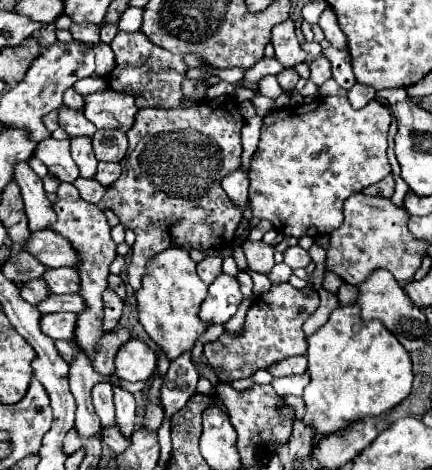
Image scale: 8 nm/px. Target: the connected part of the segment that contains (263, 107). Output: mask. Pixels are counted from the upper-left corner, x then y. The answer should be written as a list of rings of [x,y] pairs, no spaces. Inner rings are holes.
[[[256,95],[256,97],[252,97],[252,103],[254,103],[254,107],[256,107],[256,115],[258,115],[258,117],[266,117],[268,113],[272,113],[272,111],[276,109],[274,99],[264,97],[264,95]]]

